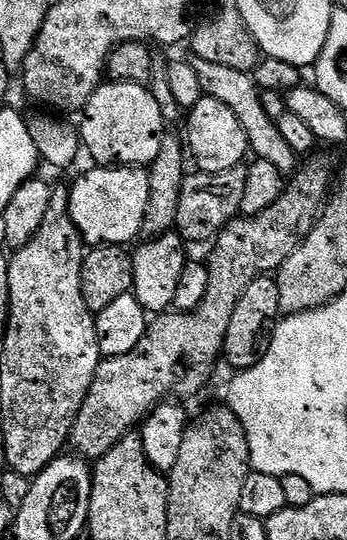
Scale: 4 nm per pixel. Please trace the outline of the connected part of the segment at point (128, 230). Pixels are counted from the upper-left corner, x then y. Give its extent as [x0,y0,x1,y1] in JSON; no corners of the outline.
[69,167,150,245]

